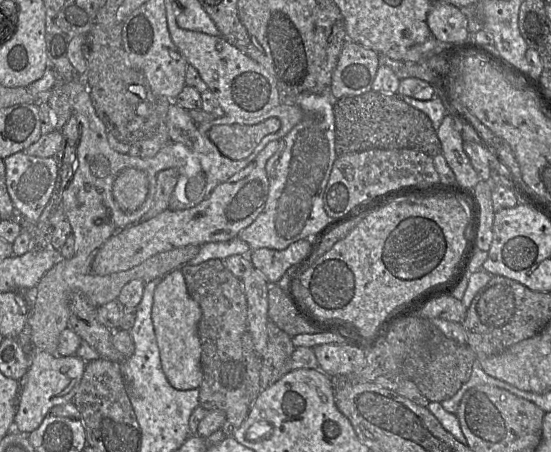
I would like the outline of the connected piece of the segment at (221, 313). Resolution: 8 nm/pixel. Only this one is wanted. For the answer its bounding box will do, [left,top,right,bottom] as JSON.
[180,259,254,436]

